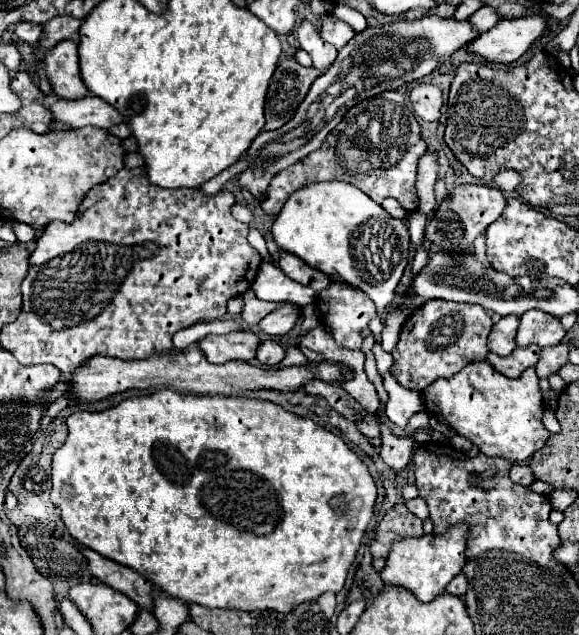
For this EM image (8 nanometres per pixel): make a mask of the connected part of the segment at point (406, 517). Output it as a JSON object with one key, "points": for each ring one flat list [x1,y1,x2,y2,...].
{"points":[[399,502,379,522,375,540,371,542,371,554,373,558,387,558,391,544,395,540,421,534,423,534,423,520,419,520,415,514,407,510,403,502]]}

